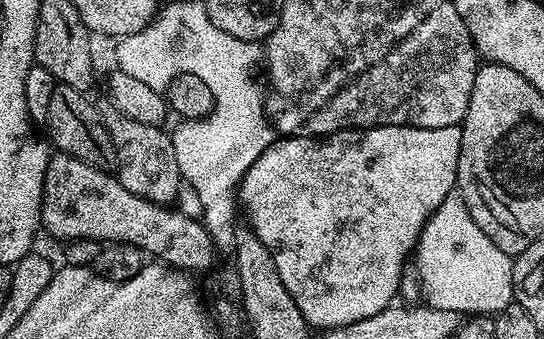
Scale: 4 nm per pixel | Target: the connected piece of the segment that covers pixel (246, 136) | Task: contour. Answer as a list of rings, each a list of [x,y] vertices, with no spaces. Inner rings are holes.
[[[252,67],[248,79],[252,83],[240,83],[240,75],[208,75],[205,84],[214,97],[212,116],[183,120],[178,131],[171,132],[181,178],[198,194],[202,203],[201,223],[221,254],[231,254],[236,248],[239,183],[250,165],[276,139],[276,135],[264,135],[264,125],[270,121],[267,115],[244,115],[248,99],[256,103],[256,85],[262,81],[262,69]]]

